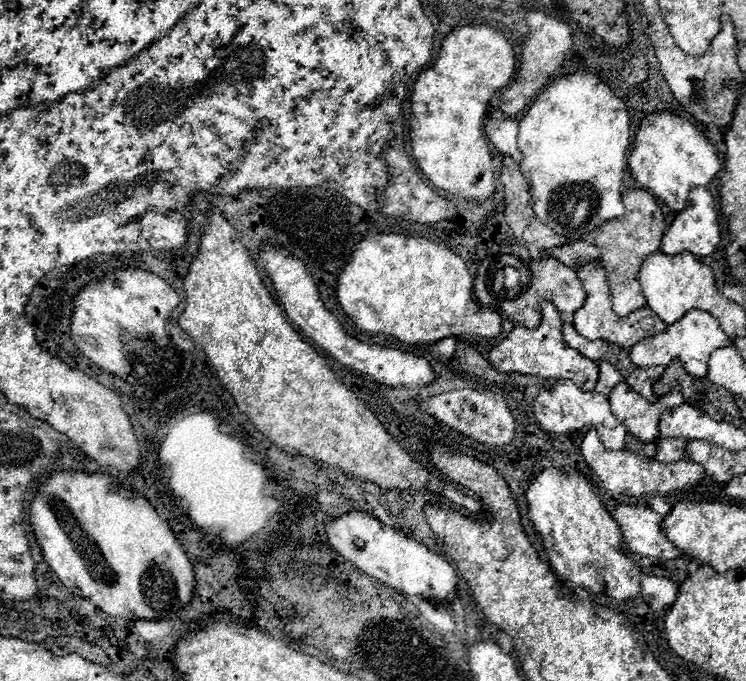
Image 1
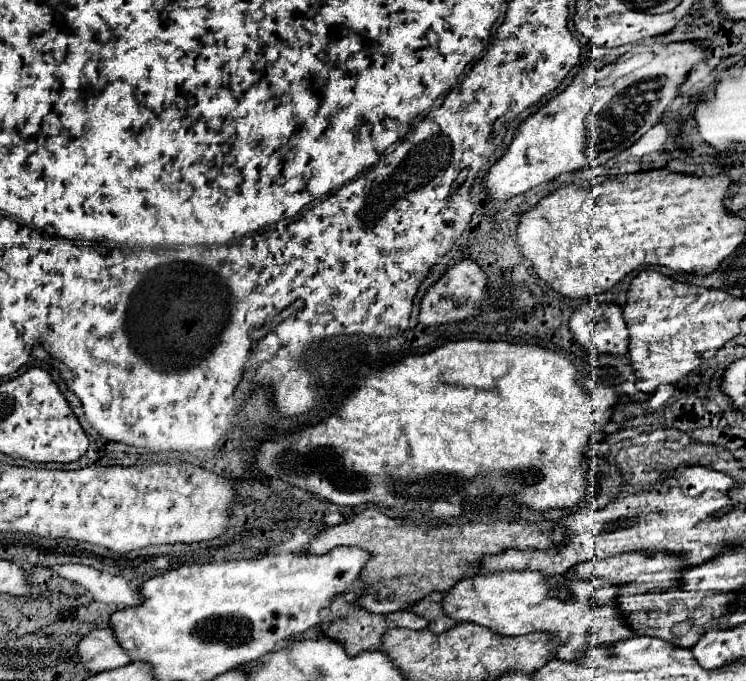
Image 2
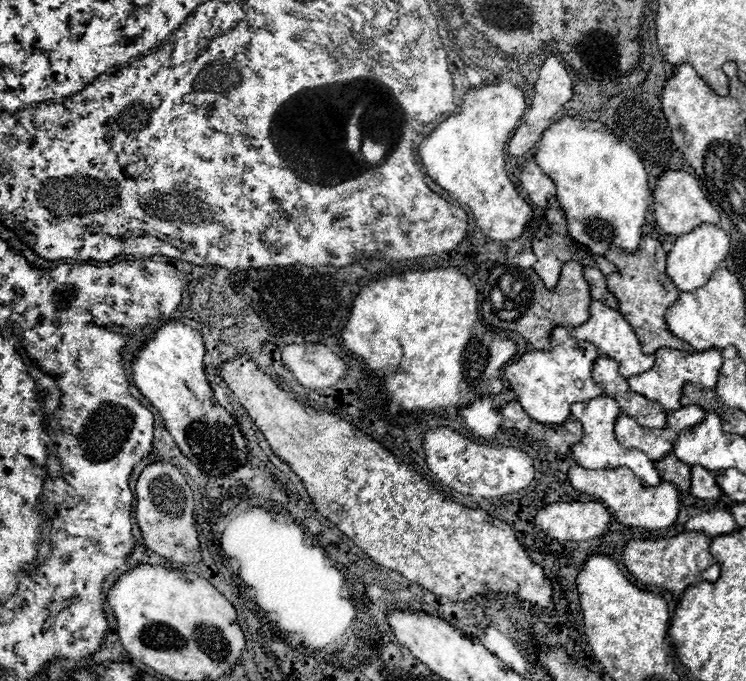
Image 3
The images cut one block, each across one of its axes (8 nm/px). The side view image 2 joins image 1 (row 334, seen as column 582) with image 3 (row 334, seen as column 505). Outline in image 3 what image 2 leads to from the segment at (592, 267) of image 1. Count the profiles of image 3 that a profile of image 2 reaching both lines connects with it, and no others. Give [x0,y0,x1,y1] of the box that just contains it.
[572,300,654,378]

